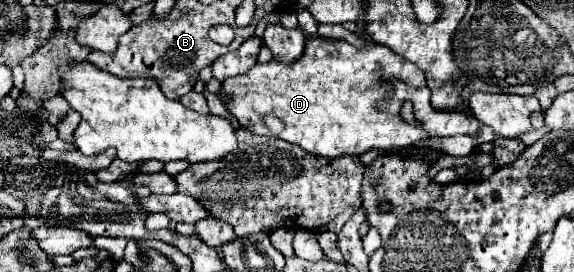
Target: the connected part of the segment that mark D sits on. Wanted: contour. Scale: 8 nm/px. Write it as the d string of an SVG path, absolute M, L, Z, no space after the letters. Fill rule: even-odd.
M309 37L307 39L307 45L305 45L305 57L301 61L295 61L293 65L281 65L279 61L273 61L273 59L269 63L257 63L257 65L253 65L253 69L249 69L249 73L243 73L241 77L231 77L229 81L225 81L223 83L223 93L227 93L227 95L233 97L227 103L227 111L237 117L237 121L241 123L241 127L249 129L255 135L273 135L273 137L285 139L287 143L299 145L301 149L305 149L311 155L327 157L327 159L335 159L335 157L341 157L341 155L355 155L355 157L359 157L359 155L363 155L369 149L379 149L379 151L385 151L385 153L395 153L395 151L403 151L403 149L409 149L411 147L411 153L413 153L415 151L415 143L419 143L419 141L433 139L433 137L451 137L451 135L477 137L479 135L479 127L481 127L481 121L477 121L473 115L459 113L459 111L439 111L439 109L433 109L431 107L431 101L429 101L429 89L425 85L425 75L421 73L421 69L413 67L413 63L405 61L401 55L393 53L389 47L377 45L377 43L367 43L365 49L357 49L357 47L349 45L347 41L333 41L333 39L323 39L323 37ZM405 101L411 101L413 103L413 113L415 113L415 121L417 121L415 125L405 123L403 117L401 117L401 107L403 107Z

